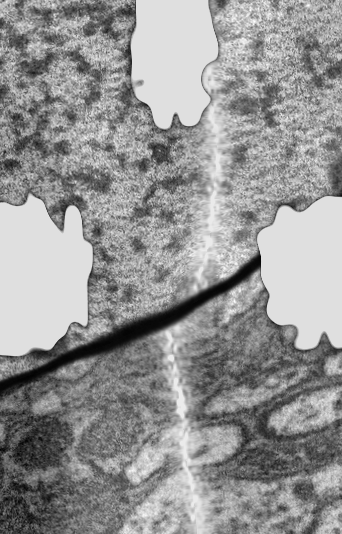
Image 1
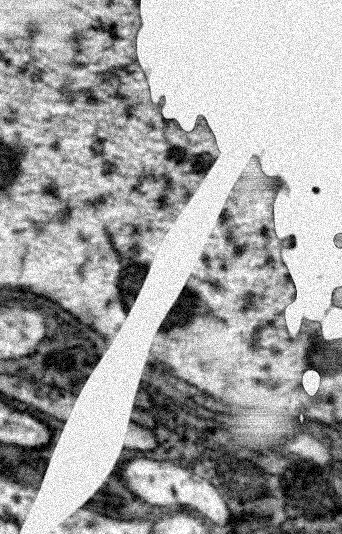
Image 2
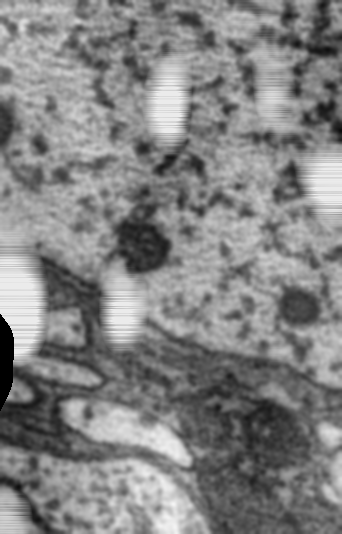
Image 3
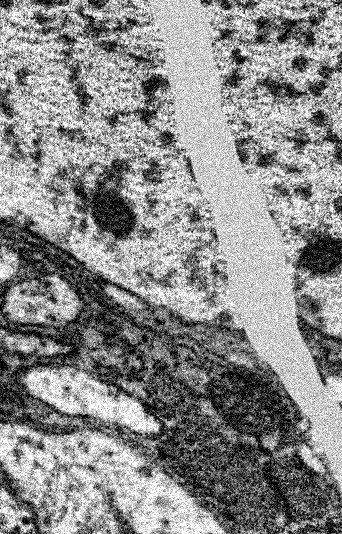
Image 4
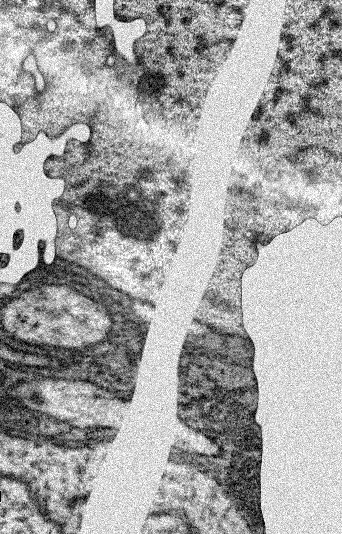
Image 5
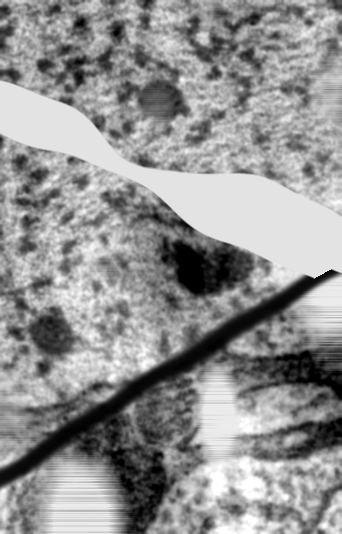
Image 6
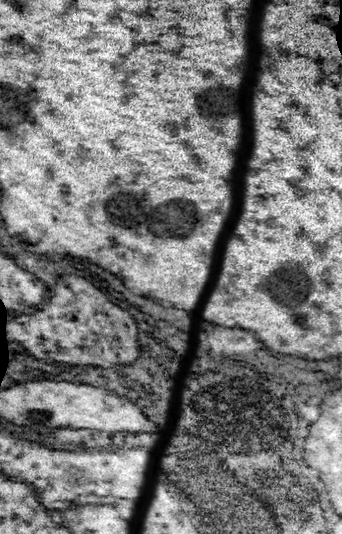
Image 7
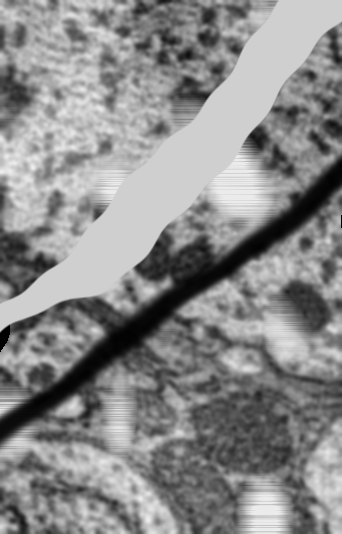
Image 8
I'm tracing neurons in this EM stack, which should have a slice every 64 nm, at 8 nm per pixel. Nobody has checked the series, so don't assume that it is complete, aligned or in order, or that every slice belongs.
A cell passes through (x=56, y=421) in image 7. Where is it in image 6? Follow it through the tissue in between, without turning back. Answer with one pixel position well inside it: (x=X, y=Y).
(x=282, y=406)

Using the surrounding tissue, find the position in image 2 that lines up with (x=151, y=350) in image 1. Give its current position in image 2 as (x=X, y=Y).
(x=208, y=405)

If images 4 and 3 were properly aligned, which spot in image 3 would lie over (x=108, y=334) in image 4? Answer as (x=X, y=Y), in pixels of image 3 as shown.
(x=129, y=364)

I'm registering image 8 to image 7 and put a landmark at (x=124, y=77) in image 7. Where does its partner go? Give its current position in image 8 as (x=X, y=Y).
(x=109, y=80)

